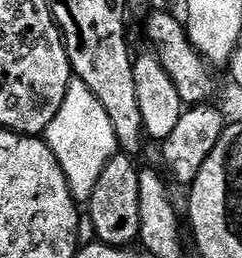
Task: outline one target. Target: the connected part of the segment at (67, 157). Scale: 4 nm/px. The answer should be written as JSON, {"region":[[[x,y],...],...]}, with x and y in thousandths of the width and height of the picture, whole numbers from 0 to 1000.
{"region":[[[302,310],[285,326],[244,430],[194,488],[186,547],[219,605],[236,605],[252,667],[269,667],[314,787],[372,783],[434,636],[450,636],[459,609],[492,581],[492,547],[467,512],[467,465],[450,465],[450,434],[417,419],[417,388],[384,372],[347,318]]]}

